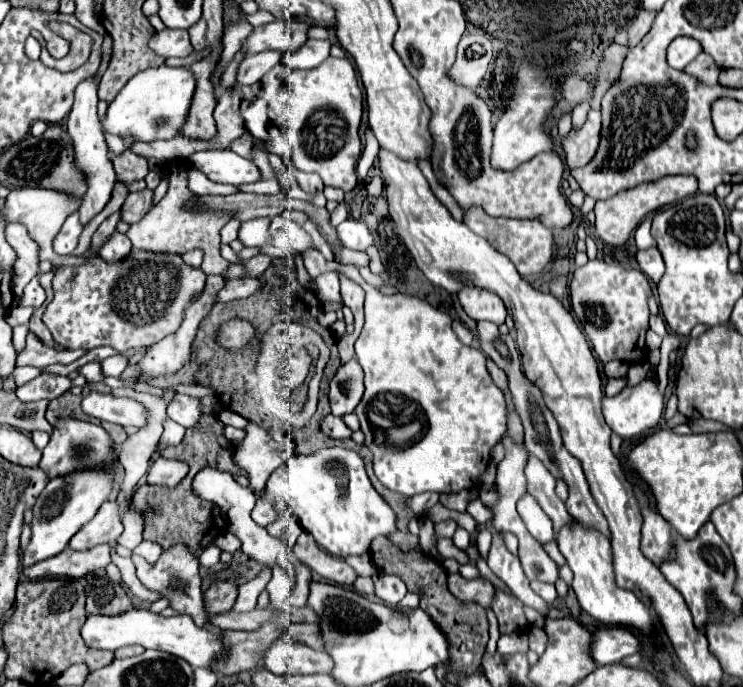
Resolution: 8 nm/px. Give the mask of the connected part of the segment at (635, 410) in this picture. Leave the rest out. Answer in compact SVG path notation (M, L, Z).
M645 378L635 388L625 388L613 398L603 398L603 416L621 438L653 430L663 416L663 396L657 390L657 380Z

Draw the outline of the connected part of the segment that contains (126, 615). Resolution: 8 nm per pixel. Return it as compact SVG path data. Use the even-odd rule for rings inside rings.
M131 608L127 612L115 614L115 616L87 616L81 636L89 648L101 648L101 650L117 650L121 646L131 646L139 644L143 648L151 650L165 650L173 656L179 656L187 660L193 668L211 668L213 660L219 658L225 652L225 644L219 632L199 628L195 622L181 614L173 618L165 618L161 614L153 614L151 610L141 610L141 608Z

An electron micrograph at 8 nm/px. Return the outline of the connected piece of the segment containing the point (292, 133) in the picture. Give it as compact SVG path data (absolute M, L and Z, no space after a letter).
M333 56L313 70L292 70L279 63L265 75L262 83L263 92L251 100L245 116L242 112L246 130L263 143L276 145L277 142L279 156L291 152L295 166L303 172L317 172L325 186L351 192L357 186L355 166L361 154L359 124L363 114L363 92L353 64L347 58Z

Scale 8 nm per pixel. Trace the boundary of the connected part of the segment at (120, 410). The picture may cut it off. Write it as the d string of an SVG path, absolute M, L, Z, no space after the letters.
M91 390L81 400L81 410L99 420L107 420L121 426L145 426L145 410L139 402L129 398L117 398L113 394L101 394Z

